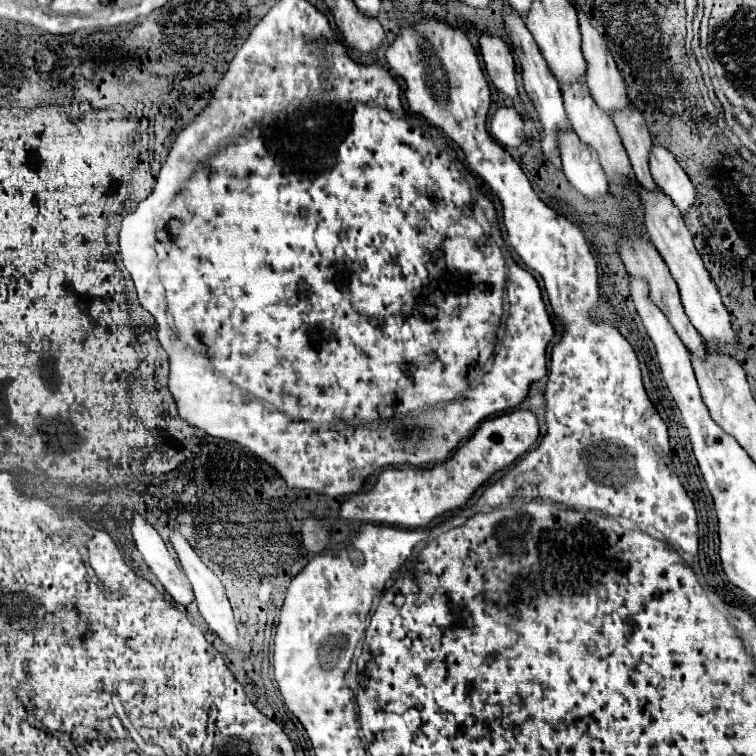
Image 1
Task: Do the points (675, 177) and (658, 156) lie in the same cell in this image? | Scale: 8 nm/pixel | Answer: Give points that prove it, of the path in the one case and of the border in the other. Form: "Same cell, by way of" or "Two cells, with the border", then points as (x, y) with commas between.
Same cell, by way of (667, 165)

